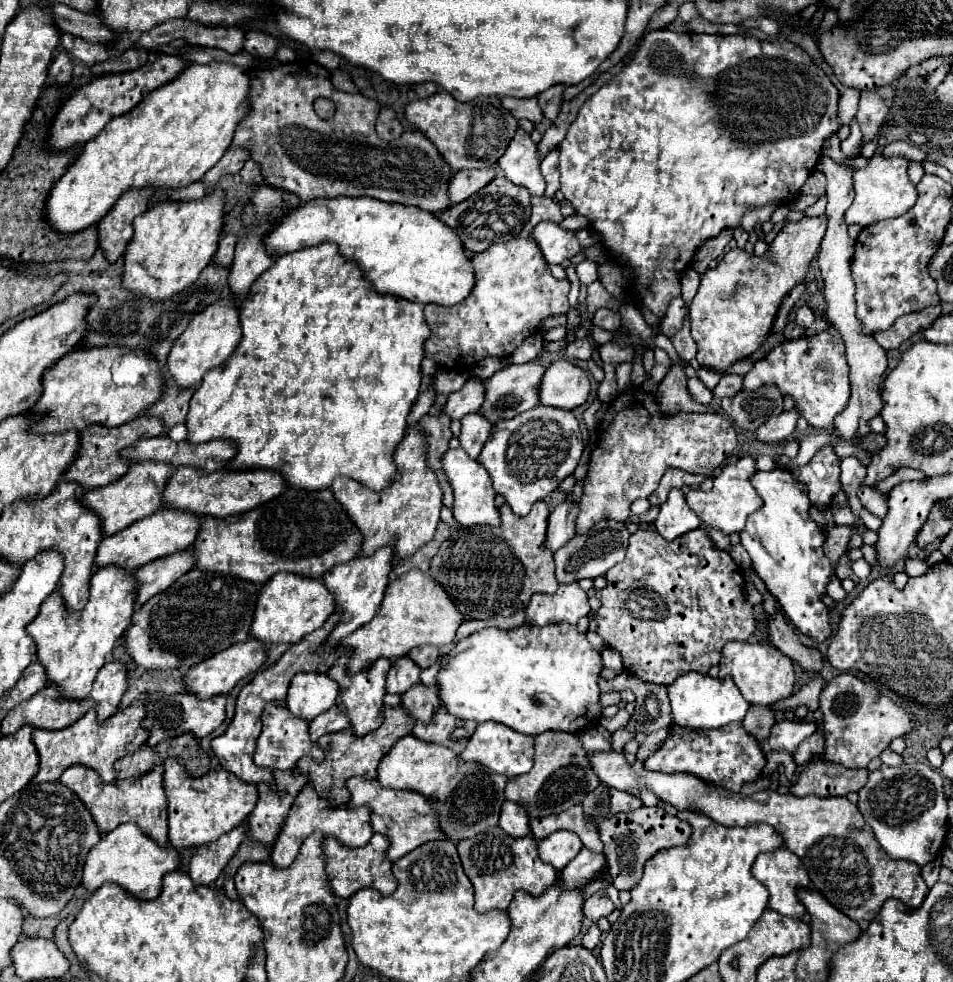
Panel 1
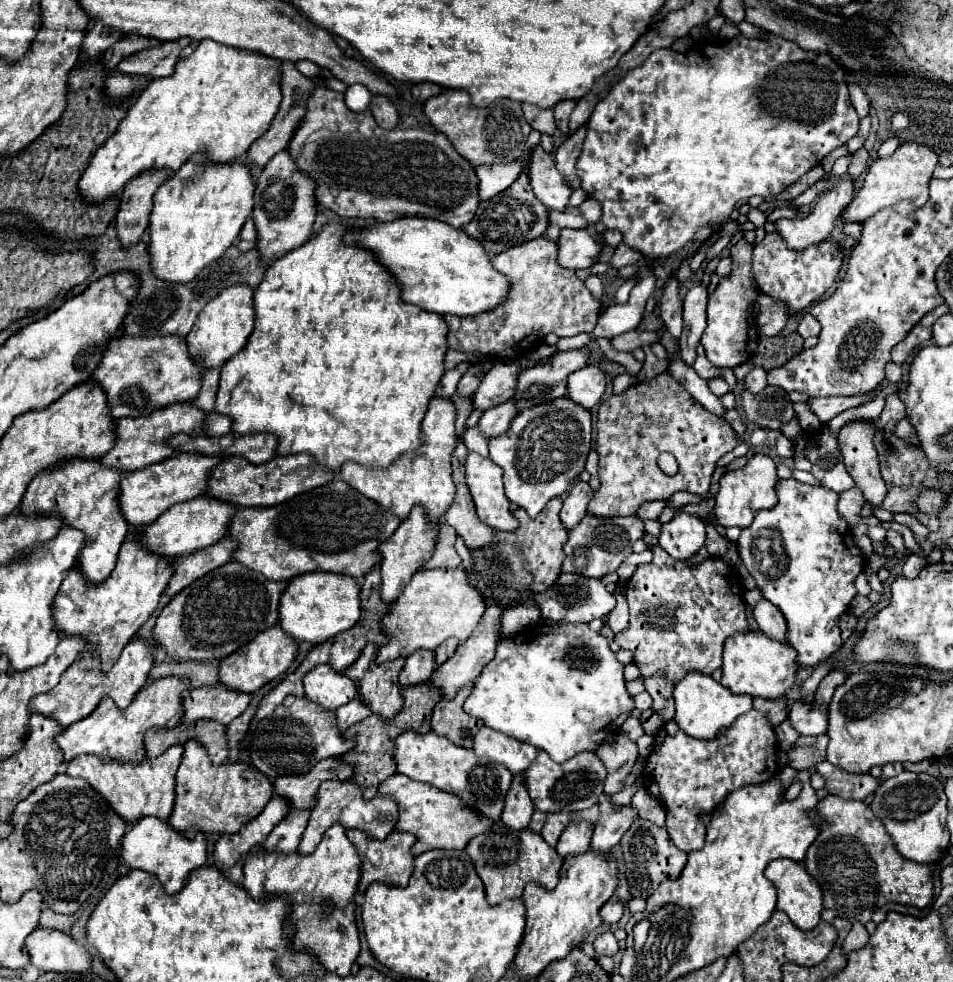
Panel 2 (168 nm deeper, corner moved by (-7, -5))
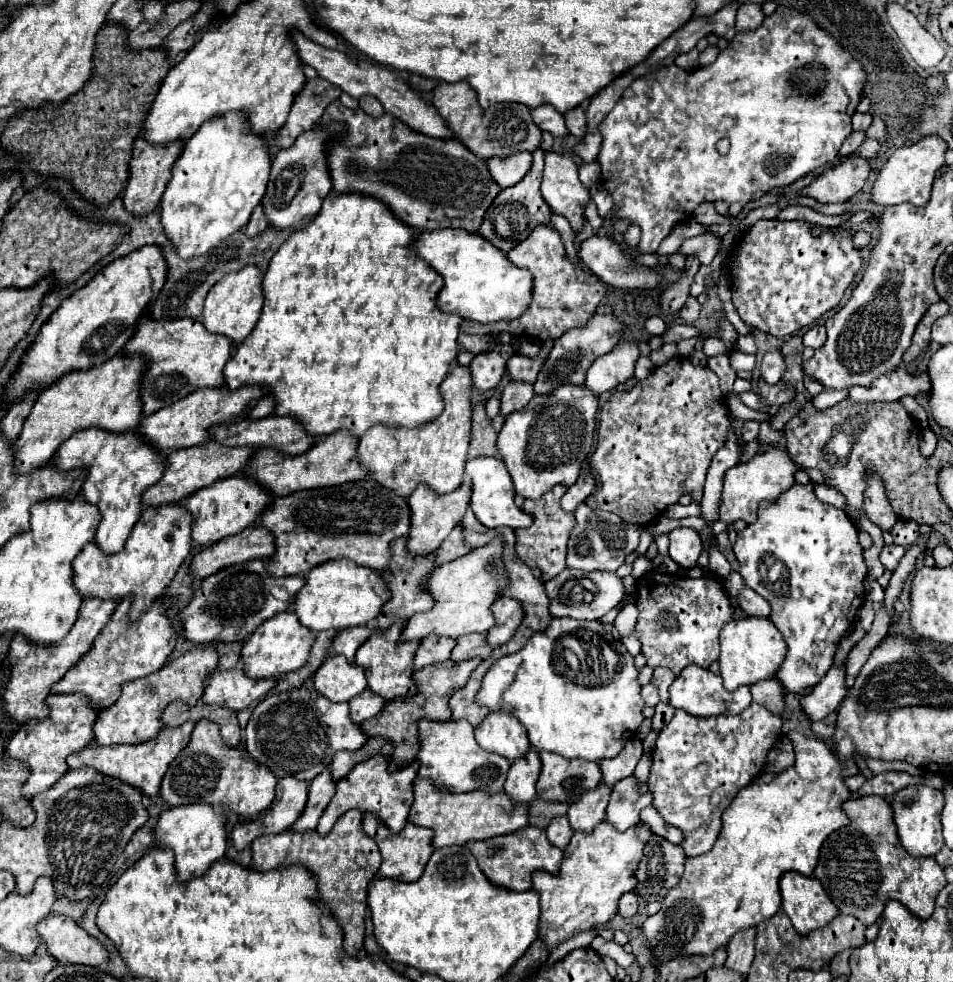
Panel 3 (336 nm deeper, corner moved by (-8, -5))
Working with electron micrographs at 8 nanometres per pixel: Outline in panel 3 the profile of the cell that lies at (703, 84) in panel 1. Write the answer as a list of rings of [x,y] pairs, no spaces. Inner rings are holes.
[[[778,7],[770,17],[764,19],[760,29],[748,31],[748,33],[736,33],[730,45],[724,51],[720,51],[718,59],[708,67],[702,67],[696,71],[684,71],[676,65],[670,65],[656,73],[650,73],[646,77],[632,81],[632,85],[624,91],[616,107],[602,121],[600,131],[604,135],[604,141],[602,141],[602,151],[598,155],[598,163],[602,165],[602,181],[604,181],[604,187],[610,191],[614,205],[618,205],[616,215],[628,217],[630,225],[638,225],[642,229],[642,239],[638,245],[640,253],[654,253],[658,245],[670,235],[672,227],[676,227],[680,221],[684,221],[684,217],[688,217],[686,211],[694,211],[704,201],[726,199],[726,201],[748,203],[756,189],[768,193],[774,187],[786,187],[794,183],[796,179],[804,177],[806,173],[812,173],[832,163],[834,159],[838,159],[838,149],[842,147],[844,139],[852,131],[850,119],[856,111],[856,105],[860,103],[862,87],[866,83],[866,71],[830,33],[826,33],[810,17],[806,17],[806,13],[804,15],[792,15],[792,13],[798,13],[798,11],[788,9],[788,7]],[[724,137],[730,139],[730,149],[726,155],[720,155],[716,149],[716,143]]]

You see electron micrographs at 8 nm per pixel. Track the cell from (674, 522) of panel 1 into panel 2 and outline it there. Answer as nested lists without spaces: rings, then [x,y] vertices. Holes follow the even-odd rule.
[[[677,511],[675,517],[661,527],[659,545],[675,559],[689,559],[705,545],[705,523],[685,511]]]

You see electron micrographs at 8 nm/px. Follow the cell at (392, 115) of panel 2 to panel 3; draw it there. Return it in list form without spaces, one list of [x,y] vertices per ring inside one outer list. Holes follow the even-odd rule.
[[[364,95],[364,97],[360,97],[358,101],[360,101],[360,107],[362,107],[366,113],[370,113],[372,117],[380,117],[380,115],[384,113],[382,103],[380,103],[376,97],[372,97],[372,95]]]

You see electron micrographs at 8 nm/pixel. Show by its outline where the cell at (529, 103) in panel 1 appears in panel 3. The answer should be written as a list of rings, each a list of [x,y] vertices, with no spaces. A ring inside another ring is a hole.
[[[540,105],[536,109],[532,109],[532,119],[534,123],[542,129],[552,133],[554,137],[564,137],[568,135],[568,129],[564,125],[564,117],[562,113],[558,113],[552,105]]]

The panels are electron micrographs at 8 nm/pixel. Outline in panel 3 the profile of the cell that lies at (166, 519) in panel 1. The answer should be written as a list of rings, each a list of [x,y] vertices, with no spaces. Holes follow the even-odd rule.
[[[242,473],[232,475],[224,481],[218,481],[206,489],[200,489],[198,493],[190,495],[184,505],[186,509],[190,509],[192,513],[192,541],[196,545],[210,545],[216,543],[228,535],[236,535],[240,531],[244,531],[246,527],[254,525],[258,521],[258,513],[262,513],[262,509],[266,509],[266,505],[270,505],[274,497],[266,493],[266,489],[262,489],[260,485],[250,485],[250,481],[242,481]]]

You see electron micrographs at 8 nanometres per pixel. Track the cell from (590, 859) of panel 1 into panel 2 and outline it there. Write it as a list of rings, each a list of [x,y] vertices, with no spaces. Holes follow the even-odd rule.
[[[607,793],[601,795],[599,805],[601,805],[601,819],[595,825],[595,831],[591,837],[591,851],[605,855],[609,851],[613,851],[613,847],[619,843],[623,833],[629,829],[631,821],[637,817],[637,813],[629,805],[625,809],[621,807],[617,811]]]

